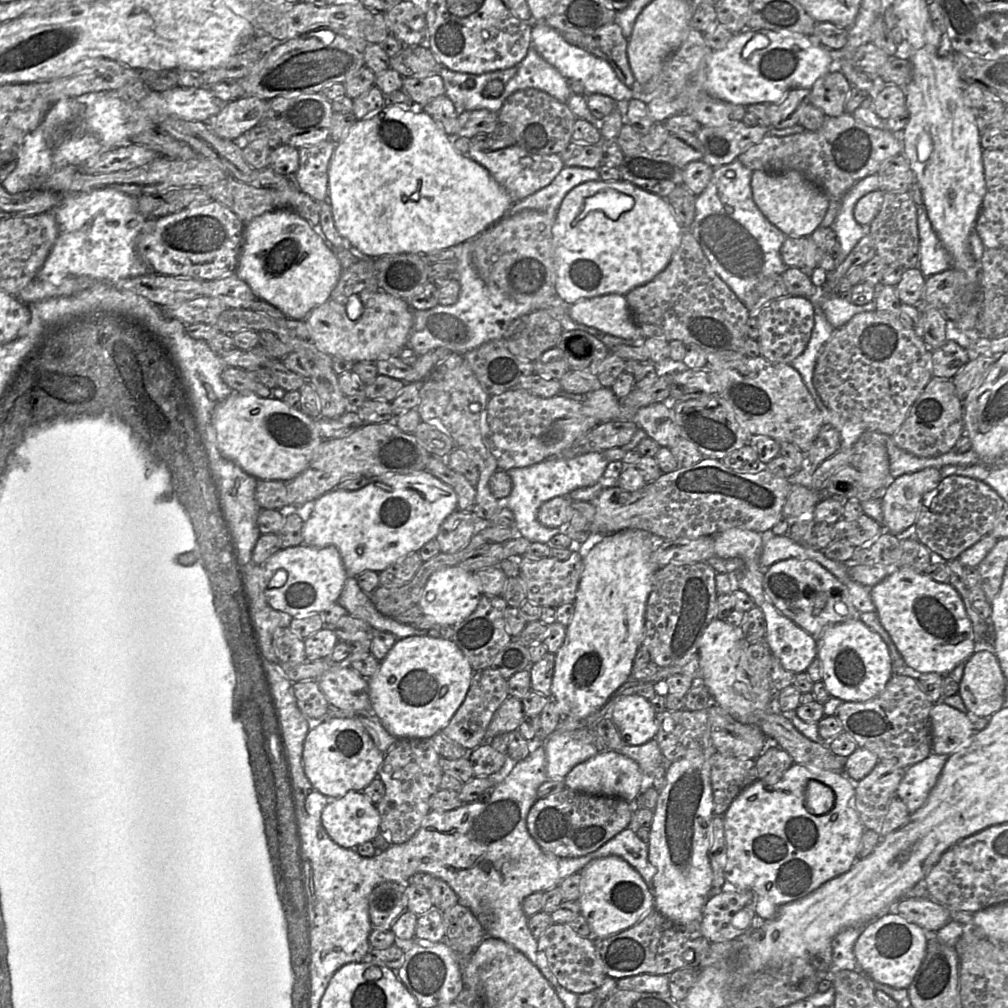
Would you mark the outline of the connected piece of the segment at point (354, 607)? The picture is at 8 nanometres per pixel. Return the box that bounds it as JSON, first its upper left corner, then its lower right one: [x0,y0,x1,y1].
[338,577,427,639]

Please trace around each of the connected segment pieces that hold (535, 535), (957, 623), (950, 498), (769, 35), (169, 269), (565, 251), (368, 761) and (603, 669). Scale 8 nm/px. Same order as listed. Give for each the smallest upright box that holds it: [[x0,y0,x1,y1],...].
[[497,452,609,543],[871,567,975,676],[913,475,1006,560],[704,29,833,105],[138,200,245,281],[553,179,689,304],[303,714,385,800],[551,529,664,719]]

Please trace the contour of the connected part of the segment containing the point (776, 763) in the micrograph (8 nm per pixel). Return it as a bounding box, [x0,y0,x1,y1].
[755,745,794,784]

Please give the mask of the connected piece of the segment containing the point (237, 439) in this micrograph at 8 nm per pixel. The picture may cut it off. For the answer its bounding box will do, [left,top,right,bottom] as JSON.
[210,392,323,481]

